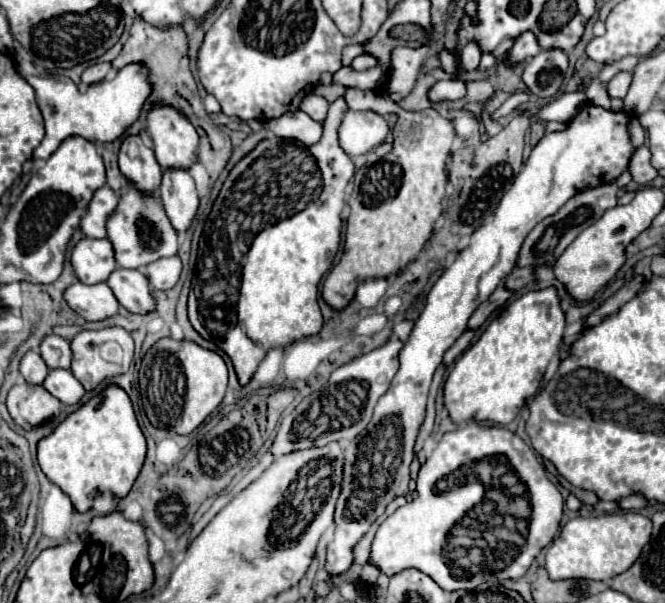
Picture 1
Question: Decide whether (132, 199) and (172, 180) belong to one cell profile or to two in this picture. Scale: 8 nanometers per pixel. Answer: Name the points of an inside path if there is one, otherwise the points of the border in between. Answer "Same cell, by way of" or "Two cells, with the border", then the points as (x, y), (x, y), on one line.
Two cells, with the border (156, 193), (162, 200), (165, 212), (173, 228), (178, 233)

